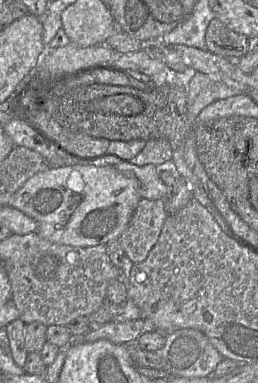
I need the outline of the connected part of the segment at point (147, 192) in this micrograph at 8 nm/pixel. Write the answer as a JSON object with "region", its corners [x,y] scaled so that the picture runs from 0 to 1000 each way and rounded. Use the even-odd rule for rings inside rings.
{"region":[[[473,420],[434,433],[519,473],[550,520],[640,522],[655,514],[655,499],[620,465],[624,441],[605,431],[531,433],[496,420]]]}

